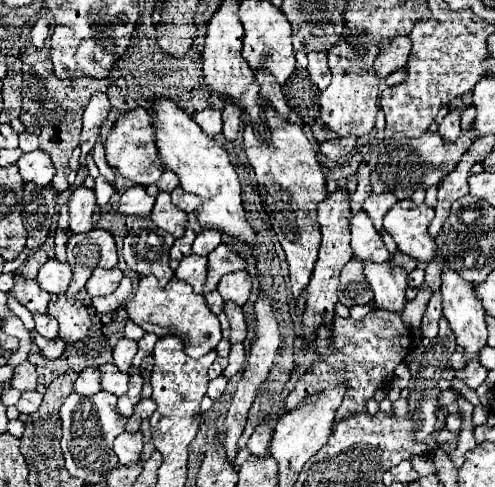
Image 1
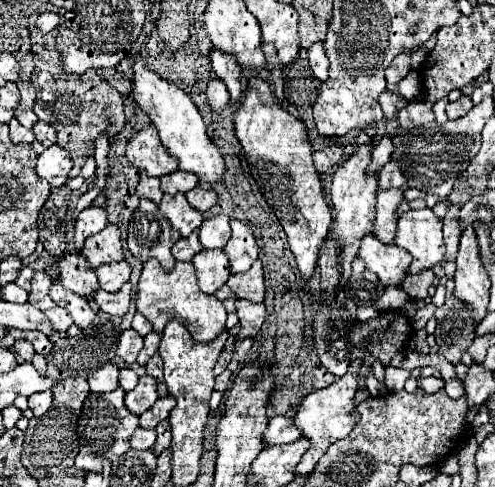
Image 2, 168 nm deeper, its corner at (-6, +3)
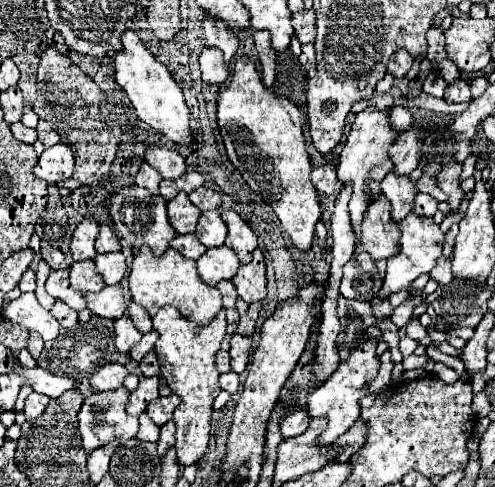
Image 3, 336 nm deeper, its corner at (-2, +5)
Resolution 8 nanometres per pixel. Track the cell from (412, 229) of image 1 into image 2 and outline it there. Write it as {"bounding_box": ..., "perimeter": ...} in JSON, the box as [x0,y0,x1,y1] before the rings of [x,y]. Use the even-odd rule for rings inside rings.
{"bounding_box":[396,209,444,273],"perimeter":[[[410,209],[398,217],[396,241],[398,247],[412,255],[408,273],[418,273],[436,263],[444,261],[444,241],[442,241],[442,219],[438,219],[432,209]]]}

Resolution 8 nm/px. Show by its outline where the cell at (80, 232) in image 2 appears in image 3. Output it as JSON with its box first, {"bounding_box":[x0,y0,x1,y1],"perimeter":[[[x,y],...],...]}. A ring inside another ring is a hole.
{"bounding_box":[70,219,98,261],"perimeter":[[[84,219],[70,241],[70,251],[74,261],[86,261],[86,259],[94,259],[96,257],[96,249],[94,249],[94,239],[98,235],[98,223]]]}

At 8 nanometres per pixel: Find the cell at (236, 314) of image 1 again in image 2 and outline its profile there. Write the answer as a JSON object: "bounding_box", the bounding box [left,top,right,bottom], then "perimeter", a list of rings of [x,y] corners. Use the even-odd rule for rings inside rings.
{"bounding_box":[236,299,266,339],"perimeter":[[[238,299],[236,301],[236,315],[240,319],[240,331],[238,331],[236,339],[254,337],[264,323],[266,307],[262,303],[252,303],[248,299]]]}

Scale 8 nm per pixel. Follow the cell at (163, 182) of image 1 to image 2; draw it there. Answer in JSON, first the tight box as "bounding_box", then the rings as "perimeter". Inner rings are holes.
{"bounding_box":[160,171,198,193],"perimeter":[[[176,171],[170,175],[160,177],[160,189],[164,193],[188,193],[190,189],[194,189],[198,185],[198,177],[190,171]]]}

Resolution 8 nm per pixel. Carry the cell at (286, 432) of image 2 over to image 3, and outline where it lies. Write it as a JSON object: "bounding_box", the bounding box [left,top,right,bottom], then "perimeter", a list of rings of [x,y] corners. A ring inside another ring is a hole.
{"bounding_box":[282,409,310,439],"perimeter":[[[298,409],[290,415],[286,415],[286,419],[282,419],[282,437],[284,439],[290,439],[290,437],[296,437],[296,435],[302,435],[306,429],[308,429],[308,423],[310,423],[310,417],[304,409]]]}

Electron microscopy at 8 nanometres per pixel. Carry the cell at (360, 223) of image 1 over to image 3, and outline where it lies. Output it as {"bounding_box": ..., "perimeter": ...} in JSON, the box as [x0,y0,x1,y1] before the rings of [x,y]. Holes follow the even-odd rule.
{"bounding_box":[380,173,418,221],"perimeter":[[[388,173],[382,179],[380,189],[392,203],[392,219],[398,221],[412,211],[412,203],[418,189],[416,189],[416,181],[412,181],[408,175]]]}

